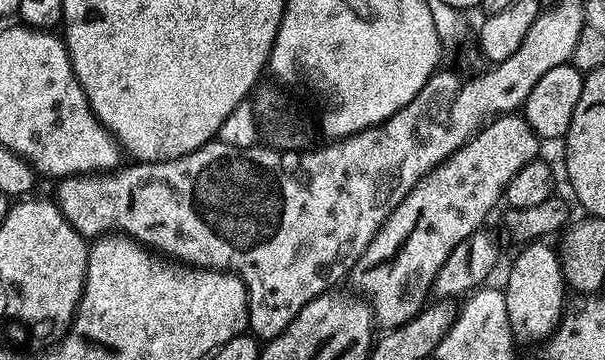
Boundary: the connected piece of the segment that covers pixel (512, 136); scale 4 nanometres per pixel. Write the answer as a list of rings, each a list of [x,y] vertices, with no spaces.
[[[522,114],[497,116],[484,124],[449,159],[436,166],[391,212],[353,269],[353,277],[359,283],[358,291],[369,297],[373,315],[384,329],[401,326],[422,311],[428,303],[427,296],[432,295],[431,287],[441,266],[445,266],[445,258],[449,258],[449,254],[458,244],[474,237],[474,232],[486,222],[487,215],[494,210],[495,203],[501,200],[513,174],[529,166],[529,162],[540,159],[539,147],[541,141],[538,134]]]

